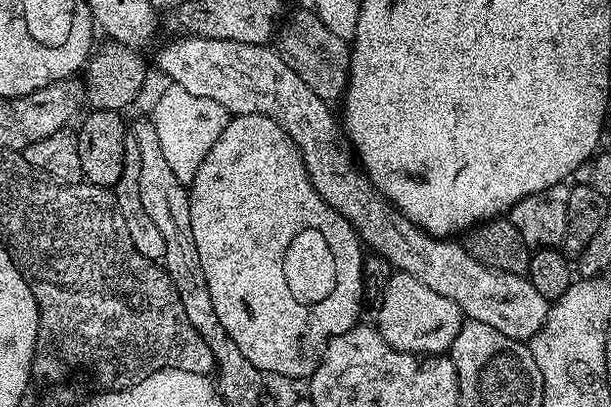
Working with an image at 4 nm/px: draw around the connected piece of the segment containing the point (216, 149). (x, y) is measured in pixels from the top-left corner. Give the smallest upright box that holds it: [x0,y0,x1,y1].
[189,114,364,379]

